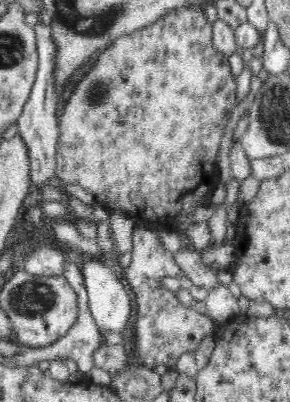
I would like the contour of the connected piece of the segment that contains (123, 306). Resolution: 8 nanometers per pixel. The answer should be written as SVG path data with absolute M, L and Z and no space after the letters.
M98 257L80 260L92 318L102 330L121 334L130 320L130 297L119 278L119 271L99 262Z

